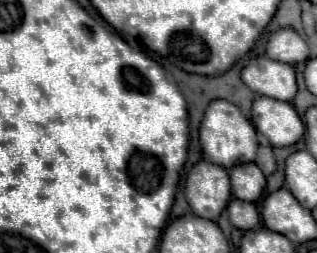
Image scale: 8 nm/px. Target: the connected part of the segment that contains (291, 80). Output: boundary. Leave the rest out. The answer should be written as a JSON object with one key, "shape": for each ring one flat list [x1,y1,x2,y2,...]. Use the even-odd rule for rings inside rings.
{"shape":[[266,56,254,58,244,66,242,82,252,92,282,102,292,102,298,90,294,68,284,62,274,62]]}

